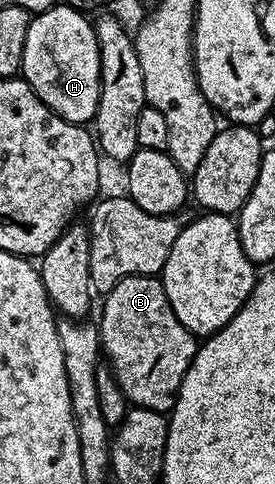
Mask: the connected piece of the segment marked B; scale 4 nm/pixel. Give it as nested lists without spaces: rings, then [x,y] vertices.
[[[129,274],[119,280],[119,284],[115,284],[109,294],[104,295],[102,302],[105,303],[101,306],[101,322],[99,321],[101,348],[126,400],[143,410],[172,411],[183,384],[183,376],[187,376],[187,368],[195,356],[199,342],[191,331],[179,324],[179,316],[175,316],[167,300],[167,292],[160,277],[152,274]]]

